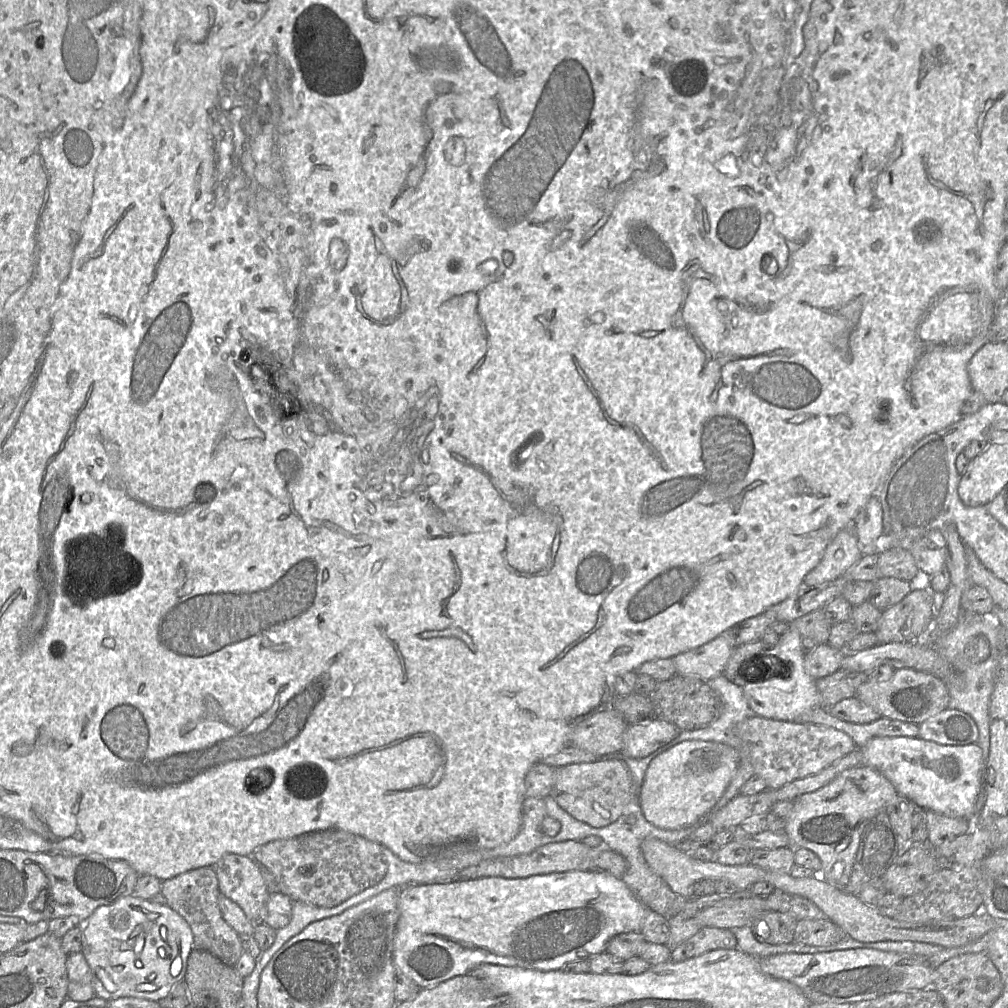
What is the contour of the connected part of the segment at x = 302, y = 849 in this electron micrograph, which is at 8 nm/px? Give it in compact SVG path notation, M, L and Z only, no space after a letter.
M317 831L275 840L258 847L253 860L275 878L281 893L293 901L318 907L334 907L378 884L386 875L385 846L345 831Z

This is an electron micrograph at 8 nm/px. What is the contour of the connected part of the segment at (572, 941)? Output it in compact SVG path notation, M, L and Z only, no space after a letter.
M572 870L550 874L532 875L526 878L481 877L446 884L430 884L403 887L399 897L399 919L392 949L396 970L412 979L421 989L432 988L455 976L467 974L480 964L514 966L539 971L561 970L566 964L591 959L606 950L608 941L621 933L640 932L647 914L646 907L629 889L626 883L611 874L601 871Z

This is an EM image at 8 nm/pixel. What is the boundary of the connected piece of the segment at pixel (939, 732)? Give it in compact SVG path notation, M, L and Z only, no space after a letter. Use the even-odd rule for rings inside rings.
M945 709L919 724L918 737L943 745L968 745L979 737L977 724L967 713Z

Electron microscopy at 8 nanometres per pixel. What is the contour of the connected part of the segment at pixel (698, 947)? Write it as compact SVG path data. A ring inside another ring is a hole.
M702 927L671 950L670 960L681 962L716 949L736 949L737 939L730 929Z

